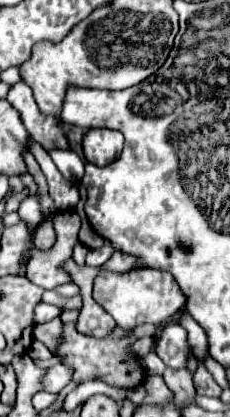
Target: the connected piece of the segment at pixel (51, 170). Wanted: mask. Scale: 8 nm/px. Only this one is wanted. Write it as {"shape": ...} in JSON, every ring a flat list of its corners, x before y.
{"shape":[[33,138,27,140,27,148,29,152,35,156,35,160,39,162,43,174,47,176,47,184,49,184,49,196,53,198,57,210,69,210,79,202,79,190,75,182,69,182,61,176,61,172,57,170,57,166,51,162,49,154,43,150,43,146,39,142,35,142]]}

